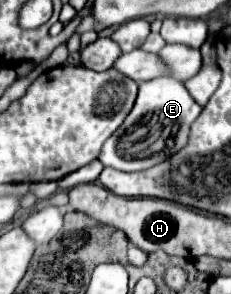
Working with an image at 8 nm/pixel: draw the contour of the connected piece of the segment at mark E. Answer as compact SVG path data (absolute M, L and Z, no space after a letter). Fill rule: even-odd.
M162 76L162 78L148 80L148 82L140 82L138 86L140 86L138 98L136 98L132 112L126 116L124 124L106 140L106 144L100 152L100 162L104 166L112 166L122 172L148 170L150 166L156 166L158 162L164 162L166 158L174 156L176 150L182 150L186 146L190 126L202 112L202 108L194 102L194 98L188 94L184 84L174 78ZM140 150L146 150L152 156L140 158ZM160 150L164 150L164 152L160 152Z

